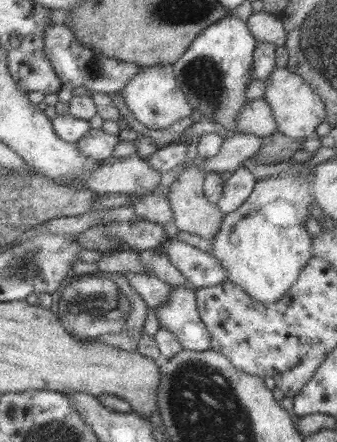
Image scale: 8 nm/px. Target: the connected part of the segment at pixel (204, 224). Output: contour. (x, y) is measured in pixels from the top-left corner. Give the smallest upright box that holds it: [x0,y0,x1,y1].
[165,164,223,239]

